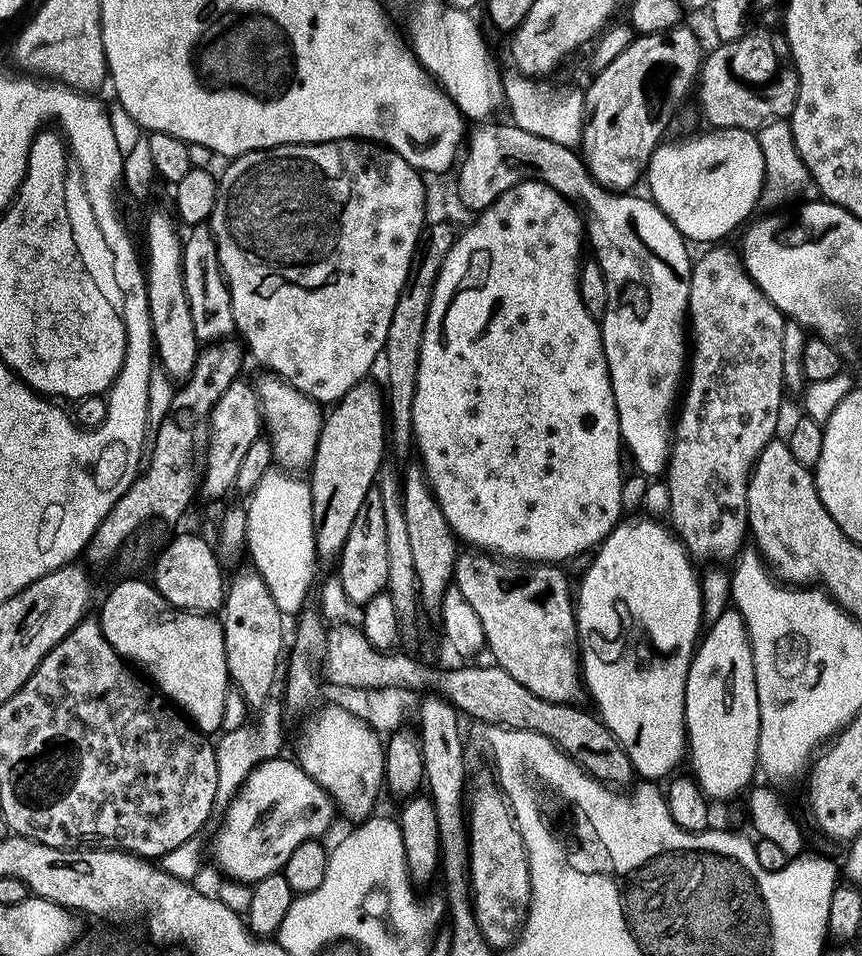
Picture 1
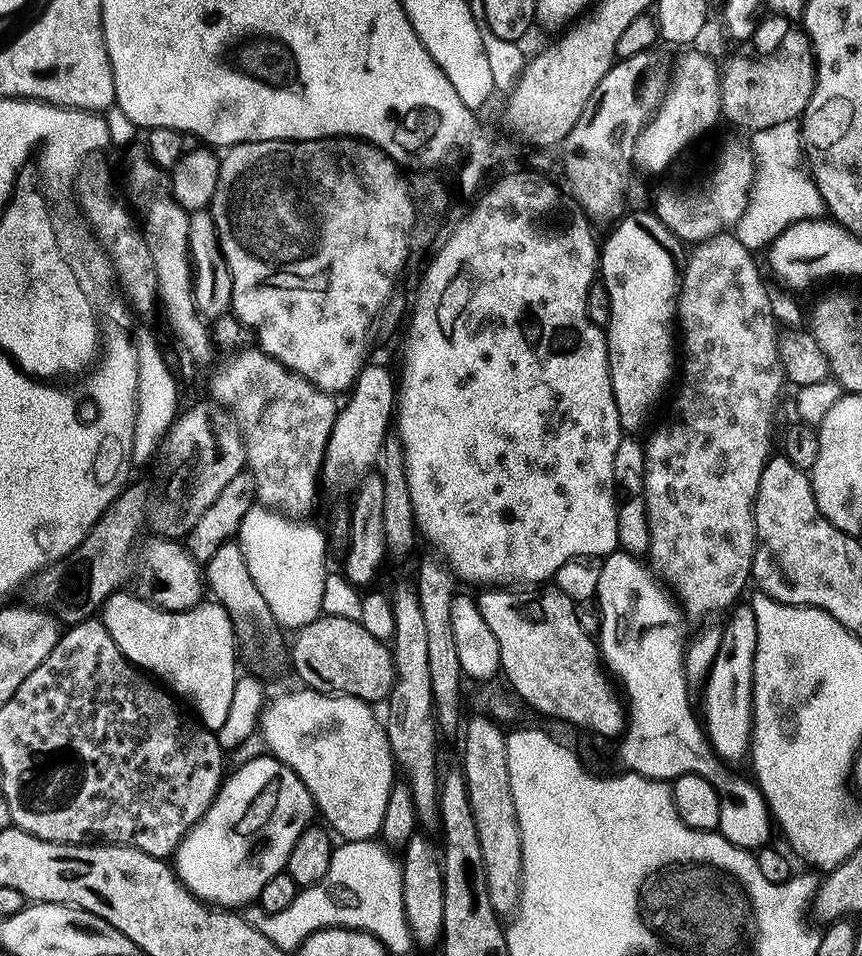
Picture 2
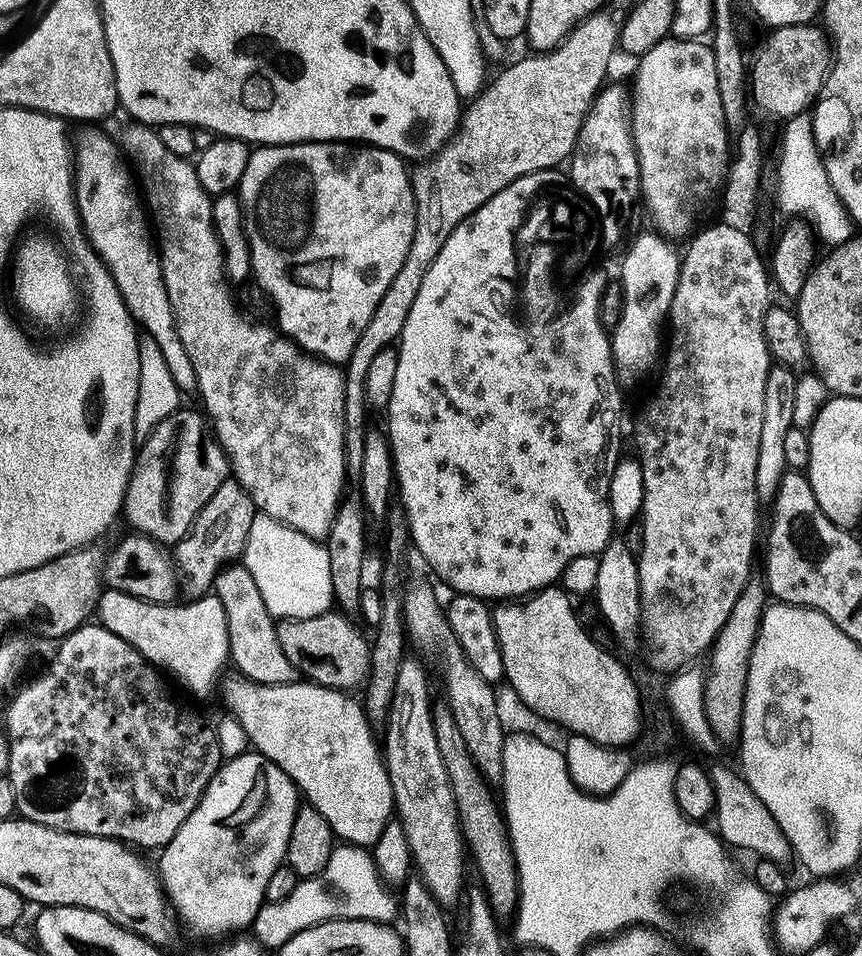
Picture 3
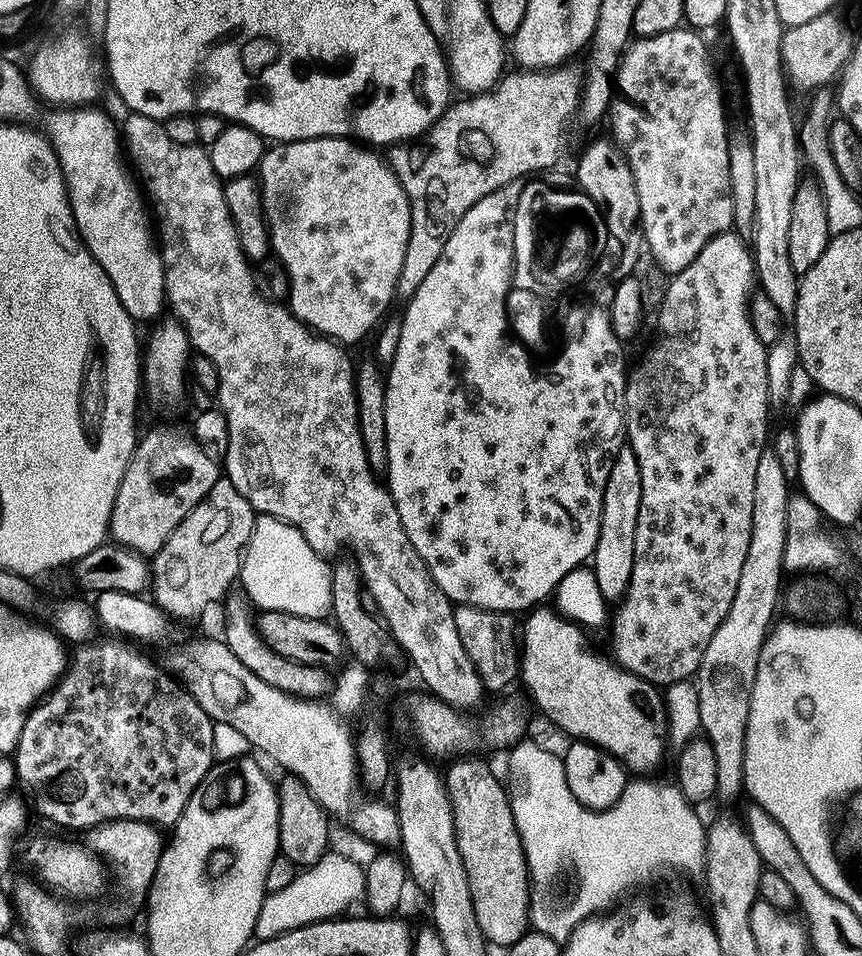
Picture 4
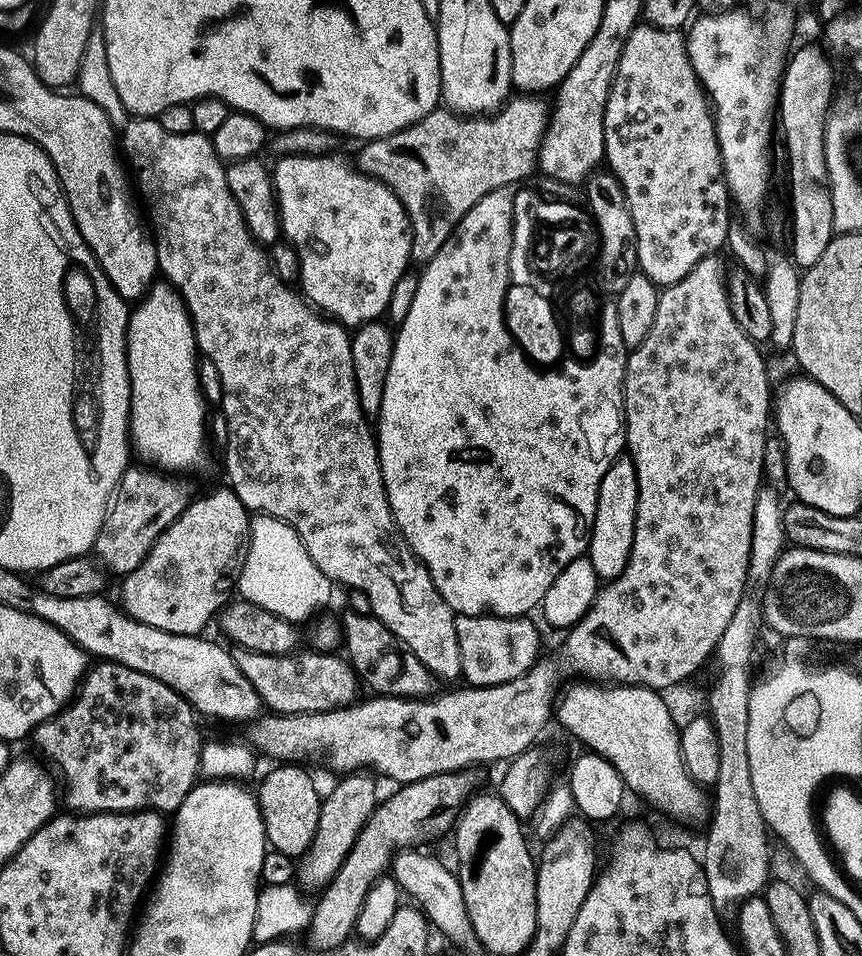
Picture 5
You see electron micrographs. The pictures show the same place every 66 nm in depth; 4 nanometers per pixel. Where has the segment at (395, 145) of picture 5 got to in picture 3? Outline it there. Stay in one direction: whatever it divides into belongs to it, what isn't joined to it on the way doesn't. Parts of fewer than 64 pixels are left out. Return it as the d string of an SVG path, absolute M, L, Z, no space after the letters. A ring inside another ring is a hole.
M597 10L587 16L582 23L573 28L566 39L560 41L548 52L536 52L532 56L524 56L504 68L496 77L485 83L478 95L471 97L472 104L463 109L459 125L444 147L435 156L417 163L411 169L412 189L416 199L416 233L412 239L410 250L406 250L406 262L398 269L394 282L382 294L382 302L370 314L370 322L366 322L366 330L362 330L362 338L358 338L354 350L350 354L344 373L344 455L352 452L352 464L362 464L364 453L364 434L366 423L364 418L370 410L366 398L366 373L372 361L382 350L395 345L402 334L402 326L406 326L406 317L410 315L410 306L414 306L414 297L422 287L422 282L434 262L438 258L438 250L446 243L446 238L467 216L474 214L478 206L482 206L498 190L510 186L518 178L535 172L546 172L562 165L571 157L583 120L592 106L592 100L604 87L608 76L608 63L612 55L617 55L620 39L620 24L610 13Z

